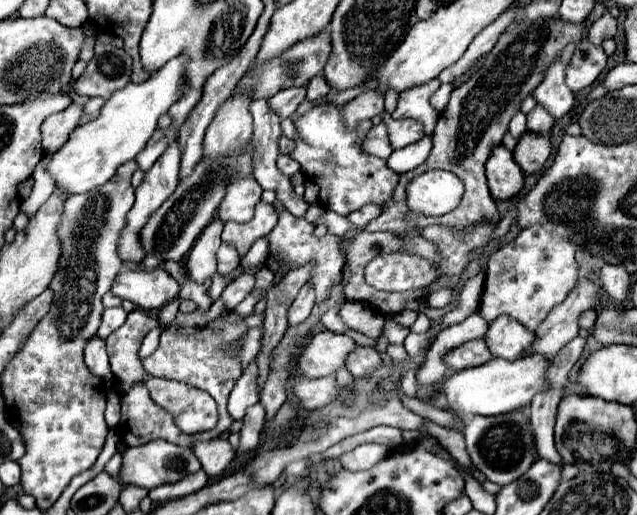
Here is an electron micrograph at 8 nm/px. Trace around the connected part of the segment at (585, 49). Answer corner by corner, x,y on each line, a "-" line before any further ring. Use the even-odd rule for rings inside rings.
583,40
575,48
575,54
565,70
567,86
573,92
579,92
579,90
591,86
599,78
599,74
603,72
605,64
607,64
607,56
605,56
603,48
593,46
587,40

